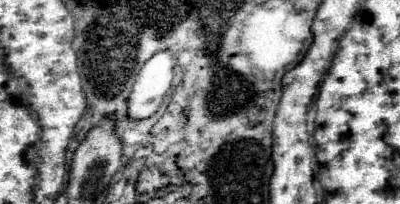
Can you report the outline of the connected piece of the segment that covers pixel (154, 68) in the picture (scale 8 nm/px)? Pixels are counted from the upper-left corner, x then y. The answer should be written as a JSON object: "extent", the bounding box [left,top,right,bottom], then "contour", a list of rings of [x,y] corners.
{"extent":[128,50,174,120],"contour":[[[170,50],[156,52],[140,70],[128,98],[128,114],[134,120],[152,116],[172,86],[174,56]]]}

